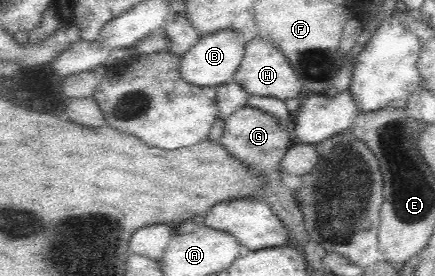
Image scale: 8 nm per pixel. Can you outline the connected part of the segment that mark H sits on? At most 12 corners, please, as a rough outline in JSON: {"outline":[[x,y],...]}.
{"outline":[[250,34],[232,79],[248,95],[289,100],[298,74],[272,42]]}

